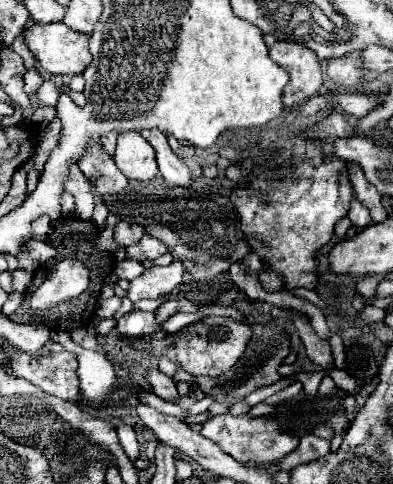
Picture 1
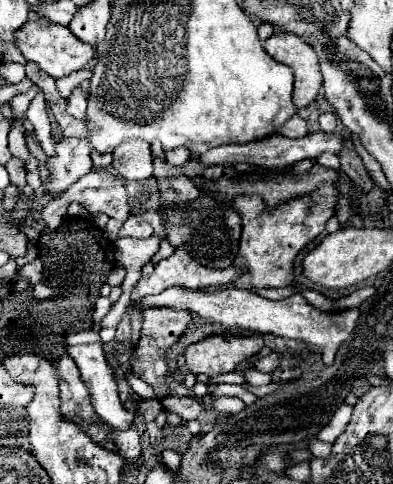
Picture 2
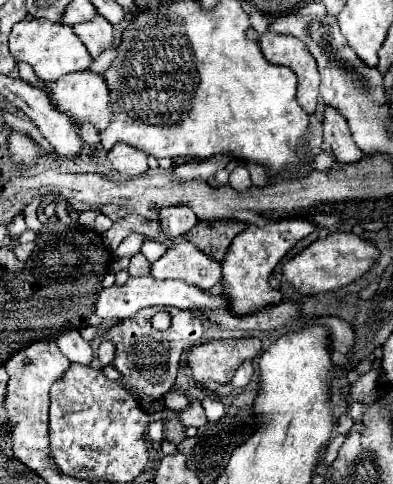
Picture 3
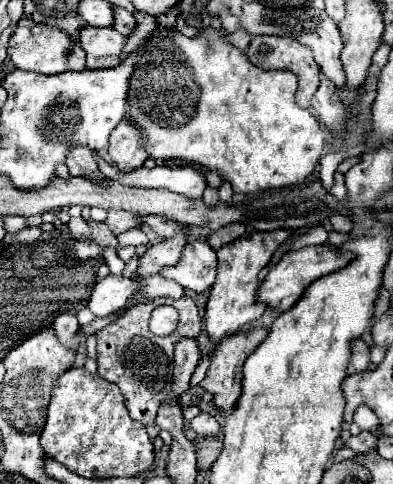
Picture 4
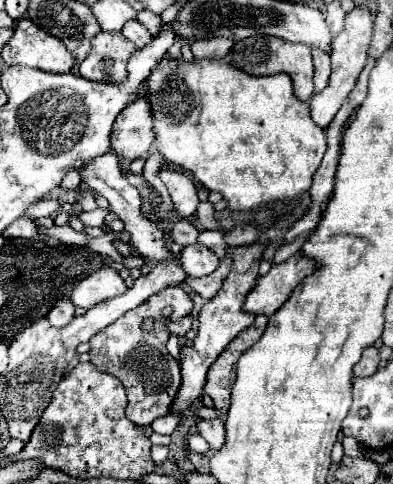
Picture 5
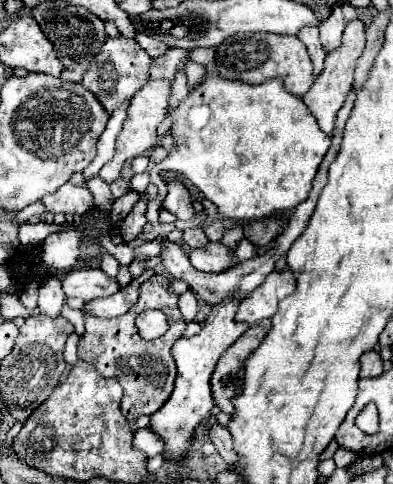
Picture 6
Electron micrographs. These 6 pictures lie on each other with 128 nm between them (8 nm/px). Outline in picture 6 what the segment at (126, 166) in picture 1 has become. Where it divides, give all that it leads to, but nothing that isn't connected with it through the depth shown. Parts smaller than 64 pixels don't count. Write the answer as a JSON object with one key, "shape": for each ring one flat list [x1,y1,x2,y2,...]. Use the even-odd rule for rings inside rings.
{"shape":[[156,80,156,82,146,82,142,90,136,92,136,96,132,98,132,104,128,108,128,116,122,124,122,130,116,138,116,154,114,158,100,170,100,178,106,182,114,182,116,178,120,178,120,168,126,160,132,160,136,156,142,156,144,152,152,150,158,144,158,136,156,136,156,128,158,124,166,118,166,108,168,108,168,98,170,98,170,84,168,80]]}

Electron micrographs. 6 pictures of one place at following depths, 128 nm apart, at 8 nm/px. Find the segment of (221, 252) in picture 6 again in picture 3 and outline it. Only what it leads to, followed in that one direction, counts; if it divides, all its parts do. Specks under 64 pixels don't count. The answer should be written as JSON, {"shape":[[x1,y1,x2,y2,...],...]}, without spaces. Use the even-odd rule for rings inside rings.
{"shape":[[178,242,152,264,152,278,156,280,184,280,186,284,210,290,222,280,220,262,202,254,192,242]]}

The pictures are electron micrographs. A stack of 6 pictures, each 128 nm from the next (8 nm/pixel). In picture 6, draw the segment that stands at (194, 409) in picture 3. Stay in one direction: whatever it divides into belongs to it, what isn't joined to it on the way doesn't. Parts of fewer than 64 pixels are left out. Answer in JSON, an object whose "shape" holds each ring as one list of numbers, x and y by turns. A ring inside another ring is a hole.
{"shape":[[214,424,208,430,208,436,210,436,212,444,216,446,216,452,222,456,222,460,226,464,234,464,236,462,236,452,232,450,232,436,230,436,228,428,222,426,222,424]]}

